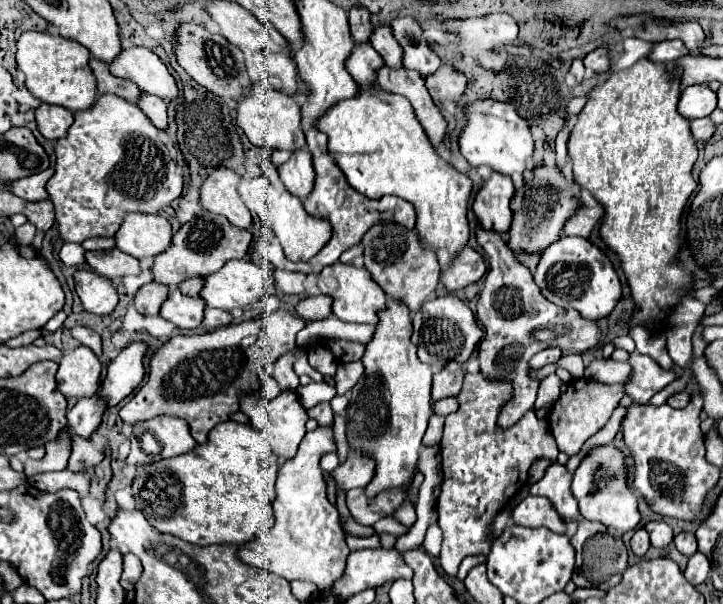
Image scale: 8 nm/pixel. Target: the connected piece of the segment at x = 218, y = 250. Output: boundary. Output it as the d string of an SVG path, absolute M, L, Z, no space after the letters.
M202 210L192 222L182 224L182 228L172 238L170 248L156 256L152 266L154 280L170 288L176 288L188 276L206 278L210 272L218 272L228 260L244 258L250 242L252 242L252 234L248 230L234 228L224 216Z

